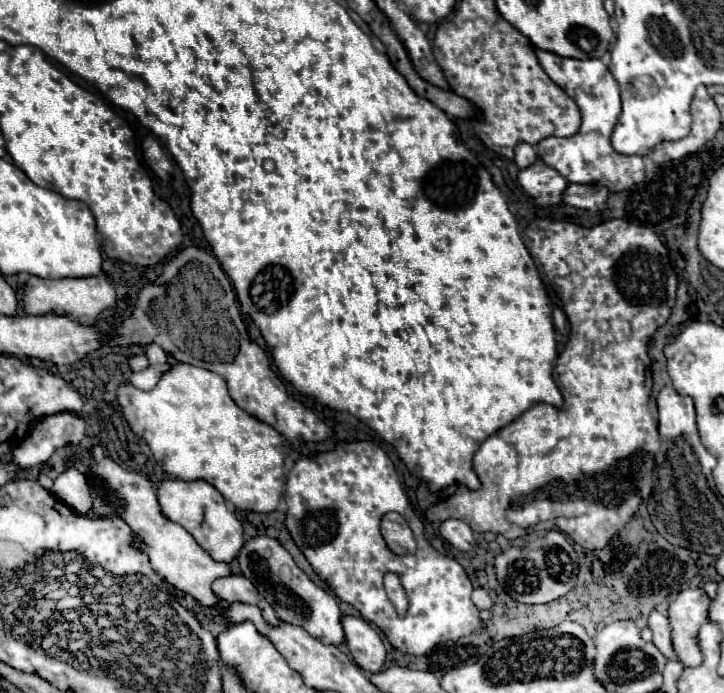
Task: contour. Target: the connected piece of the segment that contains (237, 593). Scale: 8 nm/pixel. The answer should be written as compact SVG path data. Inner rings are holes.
M231 573L227 577L215 579L213 581L213 593L219 599L223 599L225 603L241 601L241 603L257 605L269 625L279 625L281 623L281 619L275 615L273 607L269 607L269 603L265 603L265 597L253 587L253 583L249 583L249 579L245 579L245 575Z

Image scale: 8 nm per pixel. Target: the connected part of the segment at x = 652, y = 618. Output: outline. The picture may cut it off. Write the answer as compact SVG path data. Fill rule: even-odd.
M651 611L649 613L649 619L647 619L647 625L653 633L653 643L655 647L669 659L677 659L675 651L673 651L673 645L671 645L671 627L669 627L669 621L663 613L659 611Z

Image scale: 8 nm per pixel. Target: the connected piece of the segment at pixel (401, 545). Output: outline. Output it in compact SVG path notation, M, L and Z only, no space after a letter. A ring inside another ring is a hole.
M387 513L381 521L381 531L383 539L387 541L387 547L395 553L413 553L415 543L413 543L413 533L407 525L407 521L399 513Z

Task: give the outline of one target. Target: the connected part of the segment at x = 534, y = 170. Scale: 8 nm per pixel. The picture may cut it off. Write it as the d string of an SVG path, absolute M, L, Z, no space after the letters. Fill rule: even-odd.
M537 159L527 169L521 169L517 173L517 181L541 207L561 205L565 189L569 187L569 181L563 179L553 167L545 165L541 159Z

